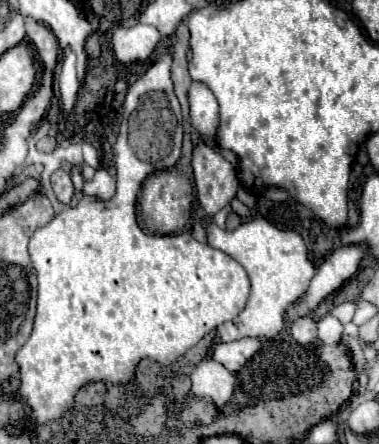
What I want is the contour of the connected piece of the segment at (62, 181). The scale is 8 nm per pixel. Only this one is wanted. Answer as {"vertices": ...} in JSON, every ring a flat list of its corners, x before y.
{"vertices":[[58,169,54,175,52,175,52,187,54,187,54,193,58,197,60,203,68,205,70,199,74,197,74,185,72,185,72,179,70,179,70,173]]}

